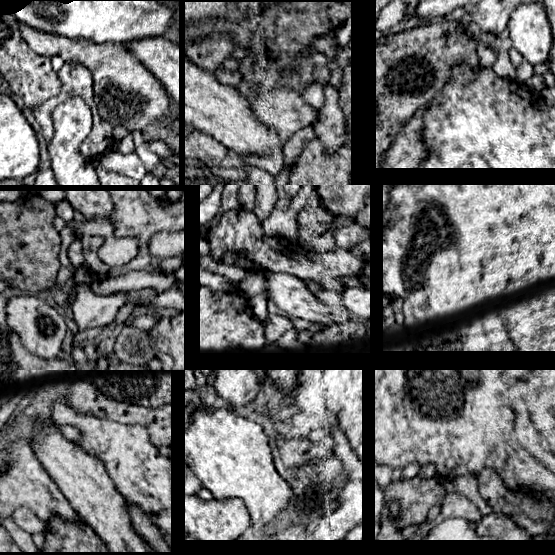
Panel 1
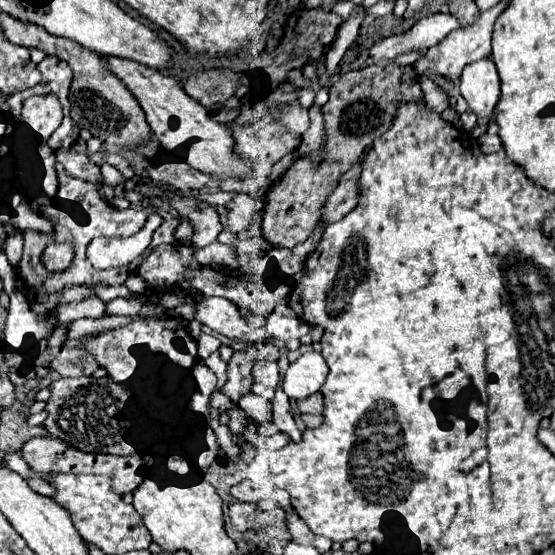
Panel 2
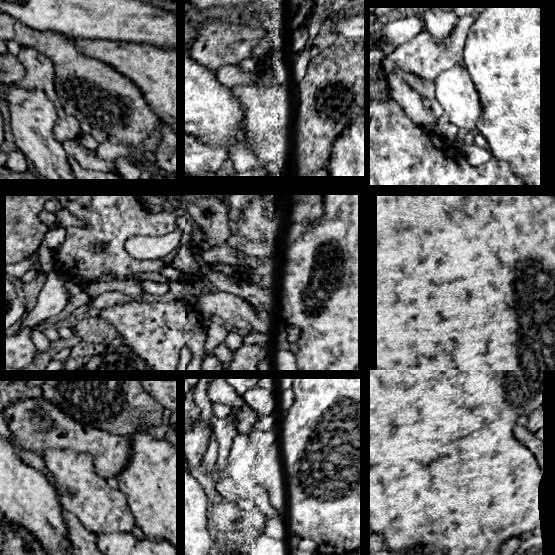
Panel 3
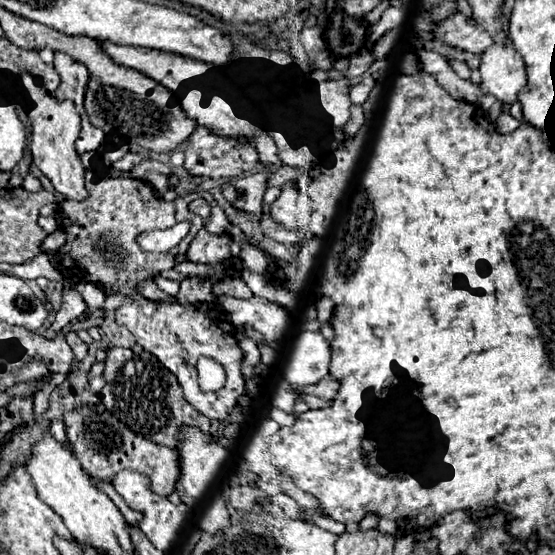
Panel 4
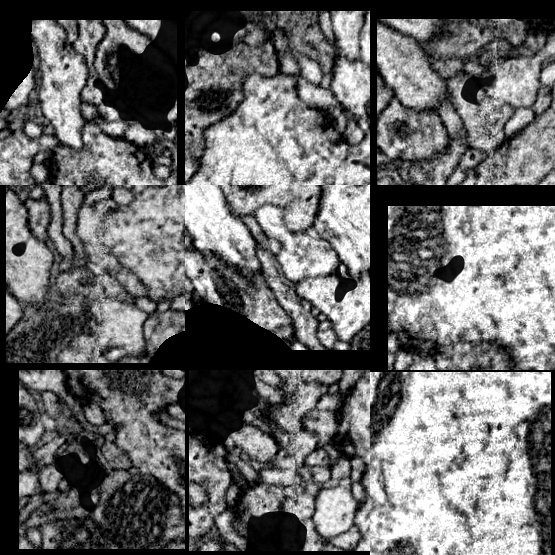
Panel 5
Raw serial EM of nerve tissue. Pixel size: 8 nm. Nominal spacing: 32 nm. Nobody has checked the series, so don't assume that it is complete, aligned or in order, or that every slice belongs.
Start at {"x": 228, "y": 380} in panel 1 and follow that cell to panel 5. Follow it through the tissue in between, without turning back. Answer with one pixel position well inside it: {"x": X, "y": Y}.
{"x": 39, "y": 210}

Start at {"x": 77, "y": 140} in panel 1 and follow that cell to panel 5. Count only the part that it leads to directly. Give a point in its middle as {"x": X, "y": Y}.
{"x": 64, "y": 74}

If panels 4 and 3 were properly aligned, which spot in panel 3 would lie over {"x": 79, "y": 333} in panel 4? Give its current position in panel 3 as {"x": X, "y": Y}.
{"x": 47, "y": 331}

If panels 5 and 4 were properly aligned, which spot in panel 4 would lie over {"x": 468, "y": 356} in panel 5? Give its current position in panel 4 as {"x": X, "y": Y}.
{"x": 469, "y": 519}

